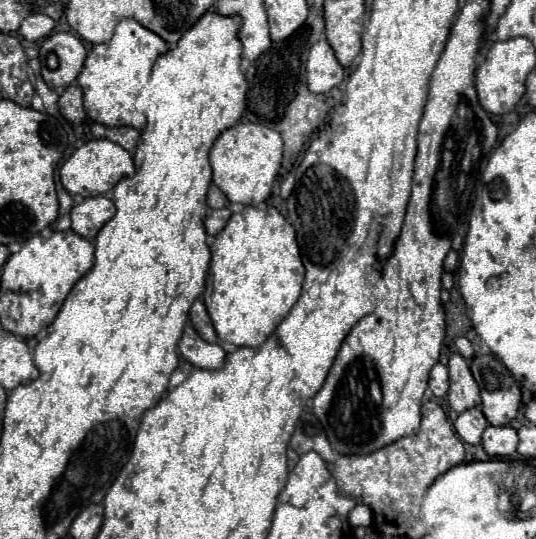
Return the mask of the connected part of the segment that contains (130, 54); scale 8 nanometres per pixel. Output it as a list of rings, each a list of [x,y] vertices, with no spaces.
[[[134,18],[120,20],[114,36],[108,44],[96,44],[84,62],[76,82],[82,88],[86,114],[106,126],[130,124],[142,130],[147,124],[145,116],[148,104],[150,72],[158,56],[168,52],[168,44],[156,34],[138,24]]]

